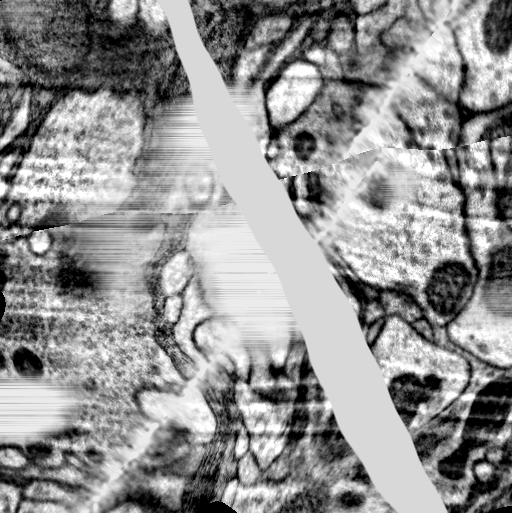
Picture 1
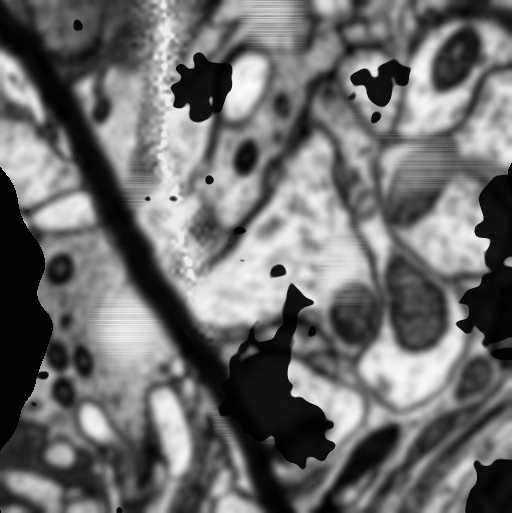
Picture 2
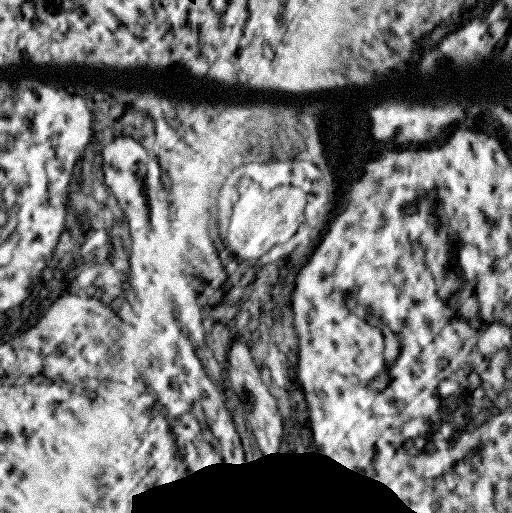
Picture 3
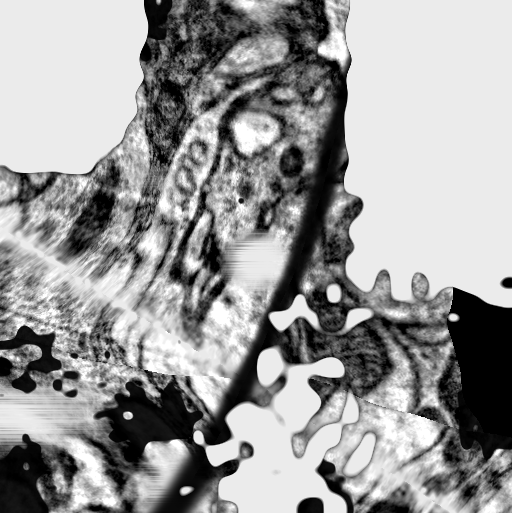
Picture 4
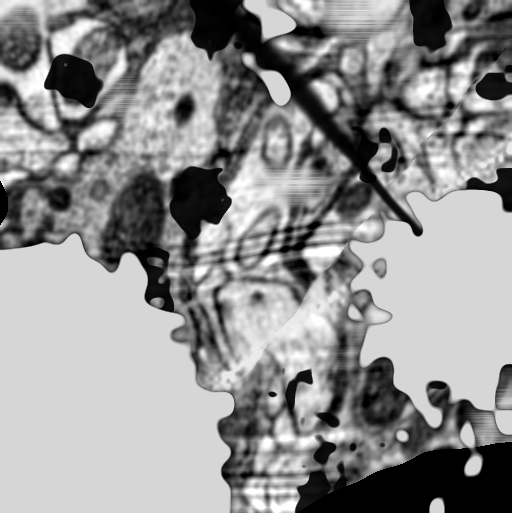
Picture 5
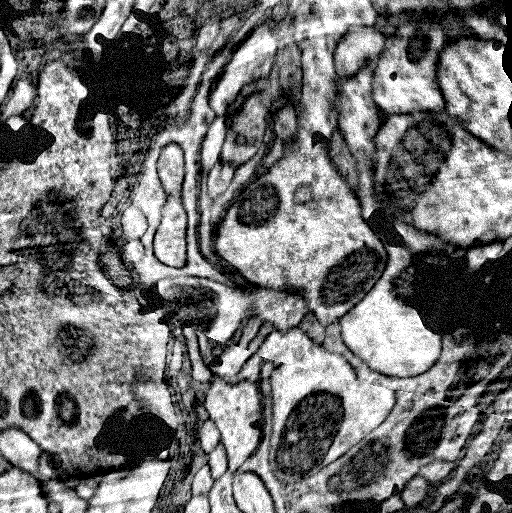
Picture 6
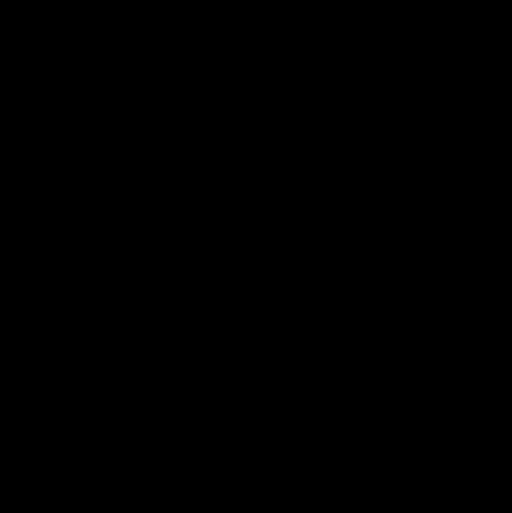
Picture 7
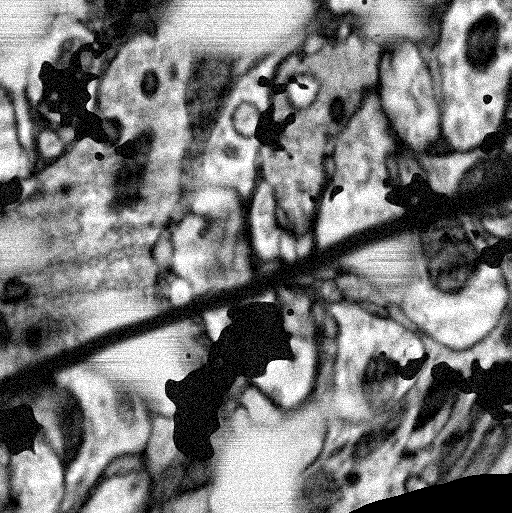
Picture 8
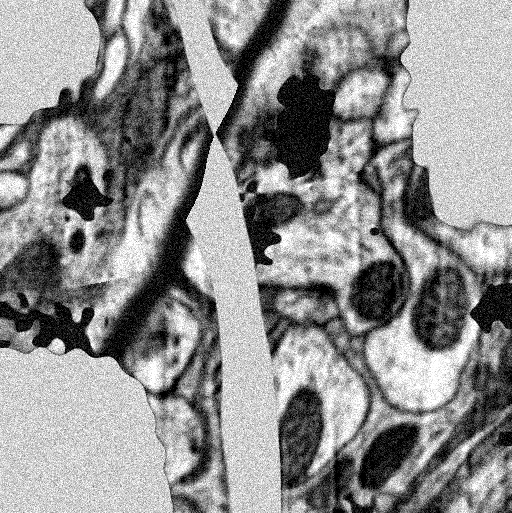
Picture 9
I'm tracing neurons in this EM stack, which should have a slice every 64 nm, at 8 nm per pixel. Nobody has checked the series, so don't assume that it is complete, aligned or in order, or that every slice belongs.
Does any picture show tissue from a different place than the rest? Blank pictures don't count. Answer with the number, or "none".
3

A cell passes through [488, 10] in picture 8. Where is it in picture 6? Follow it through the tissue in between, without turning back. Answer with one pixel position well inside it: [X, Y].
[410, 82]

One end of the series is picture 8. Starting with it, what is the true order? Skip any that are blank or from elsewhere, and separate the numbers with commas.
8, 4, 2, 1, 5, 9, 6

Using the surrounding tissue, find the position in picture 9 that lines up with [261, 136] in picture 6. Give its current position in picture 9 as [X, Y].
[237, 155]

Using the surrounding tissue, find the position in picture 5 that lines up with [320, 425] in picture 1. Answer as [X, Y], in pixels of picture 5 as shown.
[366, 382]

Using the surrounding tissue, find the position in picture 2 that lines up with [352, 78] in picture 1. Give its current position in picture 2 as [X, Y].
[305, 74]

